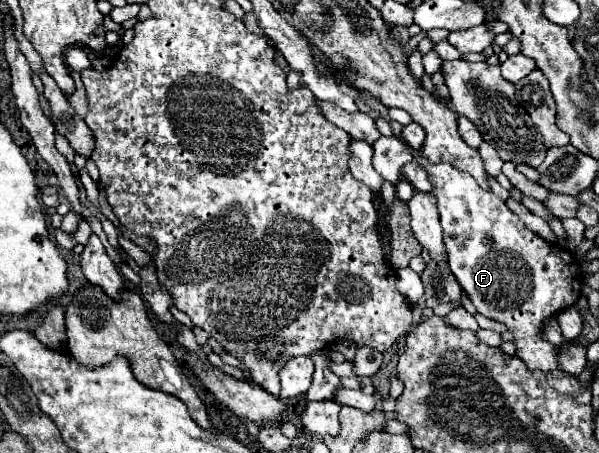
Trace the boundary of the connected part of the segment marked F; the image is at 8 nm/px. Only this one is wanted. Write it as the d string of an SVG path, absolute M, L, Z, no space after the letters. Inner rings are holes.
M416 153L416 161L426 167L432 179L432 195L438 199L438 211L440 211L440 223L444 229L444 245L448 255L448 265L452 275L458 279L462 289L470 295L474 307L478 313L500 321L506 325L506 329L514 335L516 345L516 357L520 357L530 371L542 371L552 373L558 367L556 359L556 347L544 339L542 325L548 317L554 317L562 313L564 309L572 307L580 295L582 295L582 269L578 259L560 245L550 245L542 237L534 235L530 229L524 227L524 223L506 207L506 203L494 195L490 189L482 189L472 175L466 175L464 171L458 171L450 165L434 165L428 163L428 159L420 157Z

